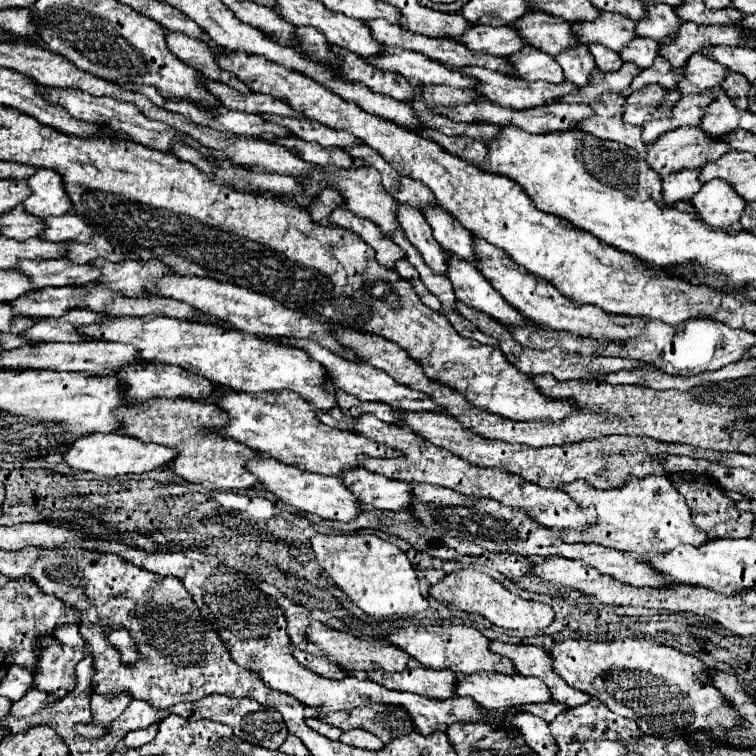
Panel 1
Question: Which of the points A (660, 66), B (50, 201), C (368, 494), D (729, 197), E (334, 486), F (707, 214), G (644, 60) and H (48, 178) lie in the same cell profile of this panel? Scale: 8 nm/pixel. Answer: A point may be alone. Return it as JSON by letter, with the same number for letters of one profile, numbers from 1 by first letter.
{"A":1,"B":2,"C":3,"D":4,"E":5,"F":4,"G":6,"H":2}

